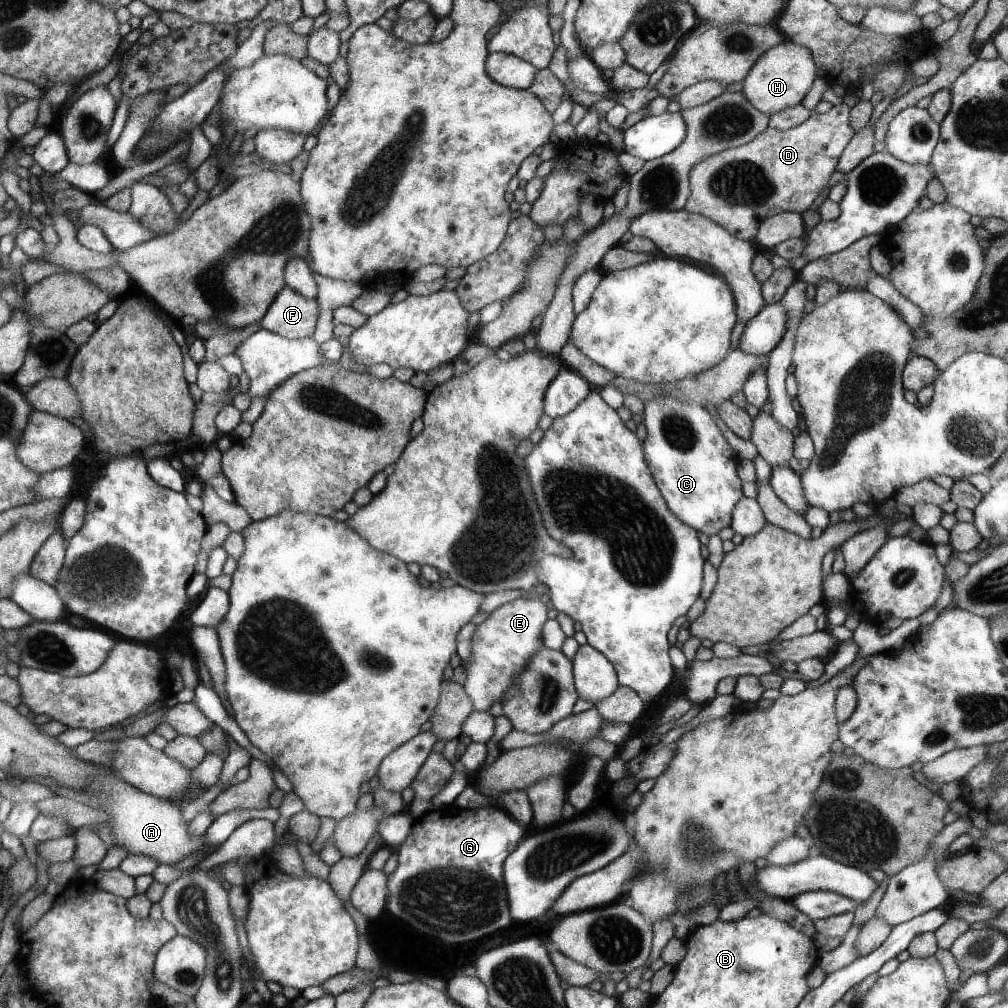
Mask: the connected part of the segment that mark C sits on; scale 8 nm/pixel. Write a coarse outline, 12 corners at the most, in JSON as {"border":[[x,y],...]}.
{"border":[[646,400],[644,454],[675,515],[709,537],[742,500],[706,407]]}

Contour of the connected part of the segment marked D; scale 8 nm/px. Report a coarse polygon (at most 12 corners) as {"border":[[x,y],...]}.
{"border":[[842,102],[691,170],[684,209],[736,238],[826,188],[854,136]]}

